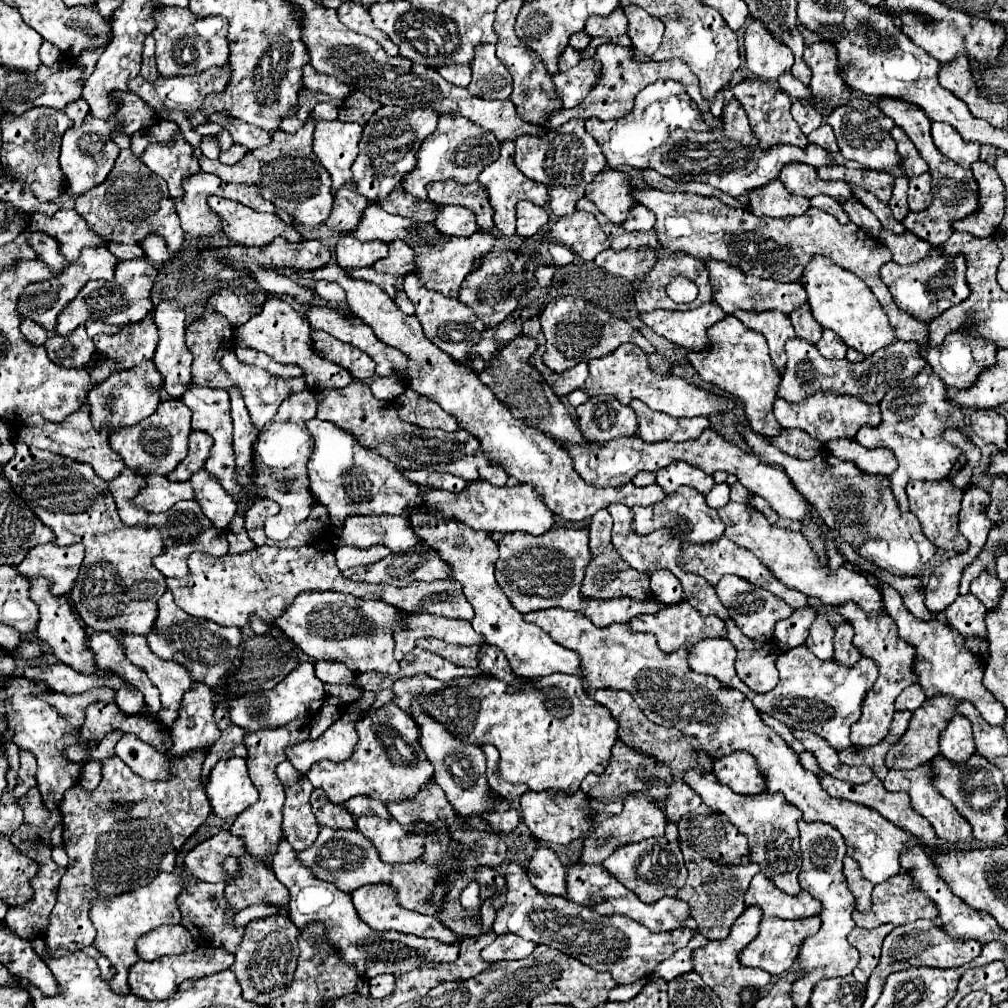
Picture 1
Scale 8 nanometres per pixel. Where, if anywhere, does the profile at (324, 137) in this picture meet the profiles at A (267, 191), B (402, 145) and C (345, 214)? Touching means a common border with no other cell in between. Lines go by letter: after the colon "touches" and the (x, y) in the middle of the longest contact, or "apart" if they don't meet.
A: touches (319, 160)
B: touches (357, 154)
C: touches (343, 184)

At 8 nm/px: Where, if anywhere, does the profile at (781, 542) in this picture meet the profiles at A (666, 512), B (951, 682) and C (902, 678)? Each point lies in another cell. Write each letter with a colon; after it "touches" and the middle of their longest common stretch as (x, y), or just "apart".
A: touches (722, 521)
B: touches (880, 594)
C: touches (860, 607)

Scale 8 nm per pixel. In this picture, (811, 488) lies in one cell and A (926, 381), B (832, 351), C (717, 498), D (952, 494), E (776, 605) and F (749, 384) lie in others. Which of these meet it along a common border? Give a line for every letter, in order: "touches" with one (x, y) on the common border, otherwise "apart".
A: touches (895, 498)
B: apart
C: apart
D: touches (922, 529)
E: apart
F: touches (753, 429)

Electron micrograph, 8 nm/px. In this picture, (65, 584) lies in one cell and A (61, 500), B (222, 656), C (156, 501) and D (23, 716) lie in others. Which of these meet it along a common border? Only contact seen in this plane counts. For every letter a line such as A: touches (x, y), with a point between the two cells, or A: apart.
A: touches (82, 561)
B: apart
C: apart
D: apart

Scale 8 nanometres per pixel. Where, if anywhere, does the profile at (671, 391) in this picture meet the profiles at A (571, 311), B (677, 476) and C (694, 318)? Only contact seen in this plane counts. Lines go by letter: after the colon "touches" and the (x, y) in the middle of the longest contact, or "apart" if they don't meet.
A: touches (618, 347)
B: apart
C: apart

